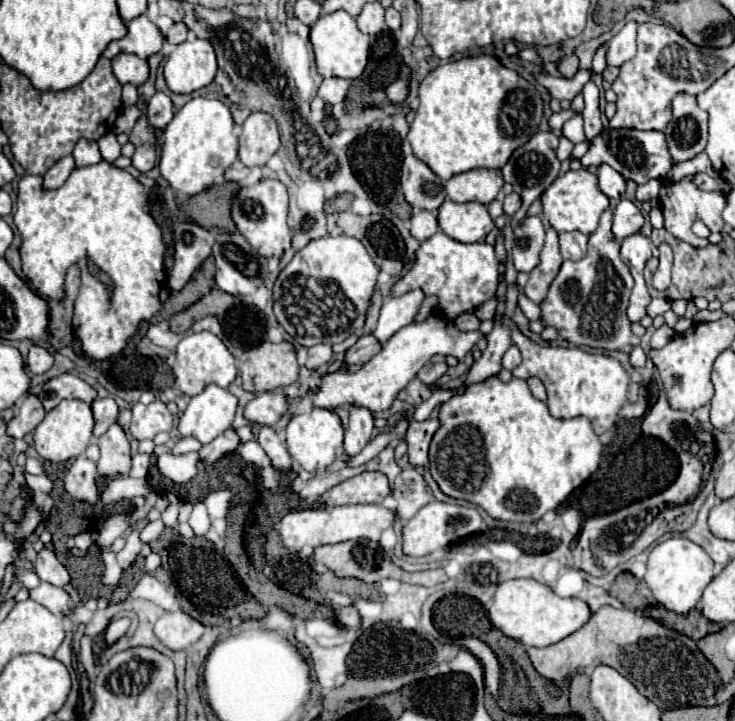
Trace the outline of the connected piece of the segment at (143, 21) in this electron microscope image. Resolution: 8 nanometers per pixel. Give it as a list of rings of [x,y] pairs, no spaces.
[[[140,15],[132,21],[128,21],[128,33],[126,37],[112,41],[106,51],[104,57],[112,59],[118,53],[134,53],[142,59],[148,59],[150,55],[160,53],[164,43],[164,37],[158,29],[158,25],[154,25],[146,15]]]

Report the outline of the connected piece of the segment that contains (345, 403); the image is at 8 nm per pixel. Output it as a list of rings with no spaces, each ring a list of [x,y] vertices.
[[[428,315],[424,321],[414,321],[394,333],[384,349],[374,355],[360,371],[338,371],[326,373],[320,377],[316,391],[312,391],[312,405],[320,409],[336,409],[336,407],[366,407],[370,411],[386,411],[396,399],[398,391],[408,385],[410,379],[428,363],[434,355],[454,355],[462,359],[476,341],[484,337],[480,331],[460,331],[452,323],[444,321],[440,315]]]

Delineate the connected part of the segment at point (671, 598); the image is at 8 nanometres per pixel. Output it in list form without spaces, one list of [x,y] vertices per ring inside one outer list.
[[[670,537],[658,543],[648,555],[648,571],[644,575],[644,583],[650,593],[656,597],[660,605],[674,613],[688,613],[702,599],[704,587],[714,577],[714,561],[710,555],[696,543],[684,537]]]

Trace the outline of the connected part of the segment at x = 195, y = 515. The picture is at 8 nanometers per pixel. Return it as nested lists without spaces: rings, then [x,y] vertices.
[[[198,502],[193,505],[192,515],[190,515],[190,527],[194,529],[196,536],[205,536],[211,526],[211,520],[207,514],[204,502]]]

